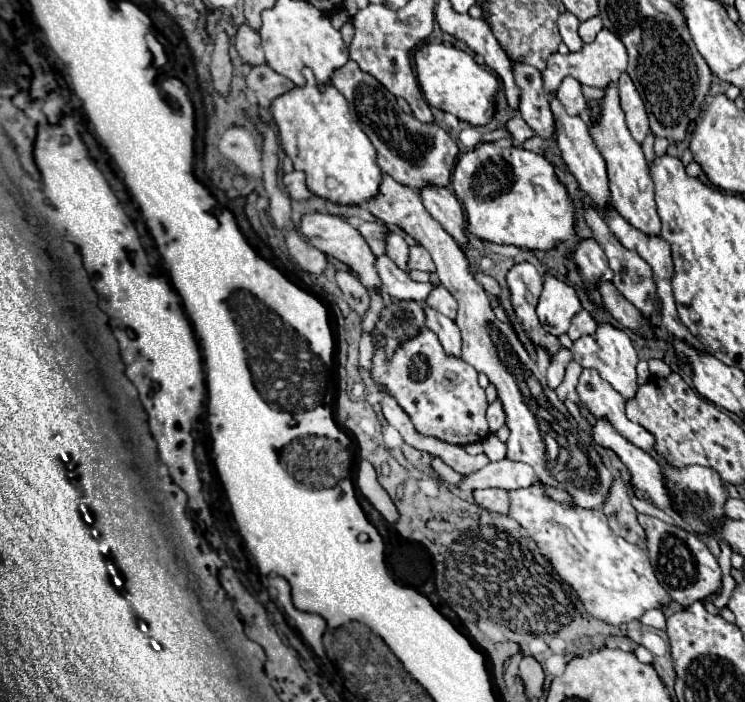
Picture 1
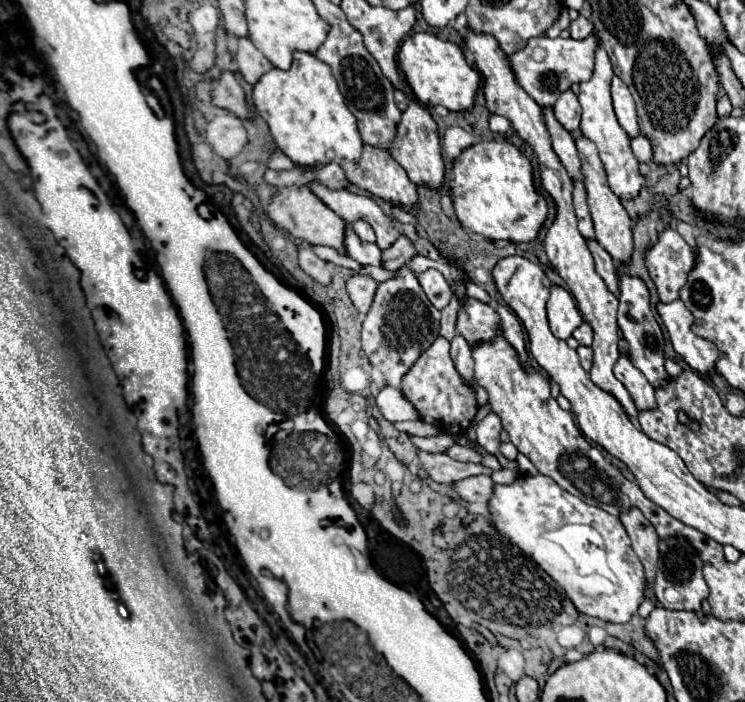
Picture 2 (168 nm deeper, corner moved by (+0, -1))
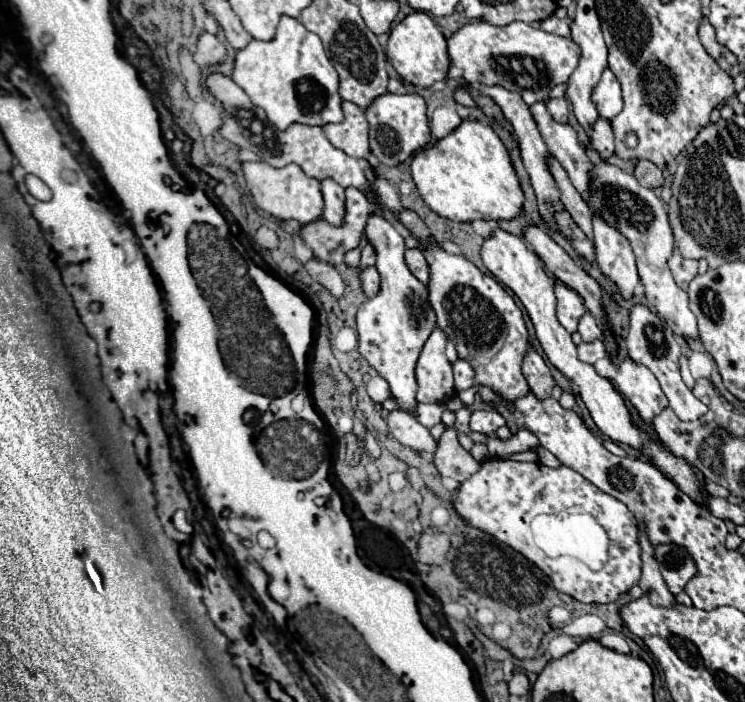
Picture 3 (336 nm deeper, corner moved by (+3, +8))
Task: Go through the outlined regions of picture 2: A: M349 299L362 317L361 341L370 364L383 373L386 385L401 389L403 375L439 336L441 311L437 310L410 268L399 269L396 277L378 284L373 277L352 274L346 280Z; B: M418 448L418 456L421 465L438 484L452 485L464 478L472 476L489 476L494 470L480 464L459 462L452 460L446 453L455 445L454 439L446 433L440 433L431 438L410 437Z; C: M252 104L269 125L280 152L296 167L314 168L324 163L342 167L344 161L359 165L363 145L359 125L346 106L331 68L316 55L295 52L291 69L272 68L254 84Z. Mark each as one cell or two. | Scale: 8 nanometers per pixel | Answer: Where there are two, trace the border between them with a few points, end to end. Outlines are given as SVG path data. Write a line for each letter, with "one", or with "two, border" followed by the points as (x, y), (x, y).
A: two, border (378, 284), (369, 309), (363, 317)
B: two, border (418, 451), (432, 453), (446, 453)
C: one

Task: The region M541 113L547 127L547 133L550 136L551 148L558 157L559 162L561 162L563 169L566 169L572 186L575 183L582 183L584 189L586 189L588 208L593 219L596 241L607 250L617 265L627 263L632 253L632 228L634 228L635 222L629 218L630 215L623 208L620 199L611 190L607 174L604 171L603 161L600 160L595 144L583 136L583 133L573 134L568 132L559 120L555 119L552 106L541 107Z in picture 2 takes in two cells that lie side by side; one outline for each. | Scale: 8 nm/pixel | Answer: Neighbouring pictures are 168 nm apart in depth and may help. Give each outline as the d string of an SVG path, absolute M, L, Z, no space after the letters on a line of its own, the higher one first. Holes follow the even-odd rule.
M552 106L541 107L541 113L550 136L551 148L561 162L563 169L566 169L572 186L575 183L583 184L585 177L582 174L581 159L574 141L575 134L568 132L559 120L555 119Z
M580 132L575 134L574 141L581 159L582 174L585 177L583 185L586 189L588 208L593 219L596 241L607 250L617 265L627 263L632 253L632 228L634 228L635 222L629 218L630 215L623 208L620 199L611 190L607 174L604 171L603 161L600 160L595 144Z

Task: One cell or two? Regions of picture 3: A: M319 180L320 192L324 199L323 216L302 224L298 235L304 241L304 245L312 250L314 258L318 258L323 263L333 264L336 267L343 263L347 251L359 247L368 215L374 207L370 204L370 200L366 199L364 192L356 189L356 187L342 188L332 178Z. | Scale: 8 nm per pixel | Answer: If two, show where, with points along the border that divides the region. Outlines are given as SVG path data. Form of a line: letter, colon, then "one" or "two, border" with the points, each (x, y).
A: two, border (345, 188), (344, 211), (341, 223), (333, 225), (323, 215)

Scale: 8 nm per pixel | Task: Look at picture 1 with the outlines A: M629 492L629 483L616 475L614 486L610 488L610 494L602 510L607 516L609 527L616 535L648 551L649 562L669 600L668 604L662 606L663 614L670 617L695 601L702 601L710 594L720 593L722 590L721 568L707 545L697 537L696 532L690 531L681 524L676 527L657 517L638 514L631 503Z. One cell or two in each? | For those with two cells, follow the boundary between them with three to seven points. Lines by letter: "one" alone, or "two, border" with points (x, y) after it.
A: two, border (638, 514), (638, 523), (645, 532), (646, 550)

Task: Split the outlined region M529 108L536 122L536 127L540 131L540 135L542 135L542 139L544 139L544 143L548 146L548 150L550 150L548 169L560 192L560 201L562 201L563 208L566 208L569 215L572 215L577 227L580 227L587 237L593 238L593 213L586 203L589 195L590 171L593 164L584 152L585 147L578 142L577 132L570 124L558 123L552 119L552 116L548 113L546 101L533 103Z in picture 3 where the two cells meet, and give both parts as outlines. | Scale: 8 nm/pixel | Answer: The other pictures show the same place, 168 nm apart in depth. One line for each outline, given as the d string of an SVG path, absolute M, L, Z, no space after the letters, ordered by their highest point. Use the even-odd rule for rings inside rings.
M546 101L533 103L529 108L550 154L558 159L576 190L587 200L593 164L584 152L585 147L578 142L577 132L570 124L558 123L552 119Z
M549 154L548 169L560 192L560 201L562 201L563 208L566 208L569 215L572 215L577 227L580 227L587 237L593 238L593 213L588 208L586 200L583 199L574 184L572 184L564 167L552 154Z

